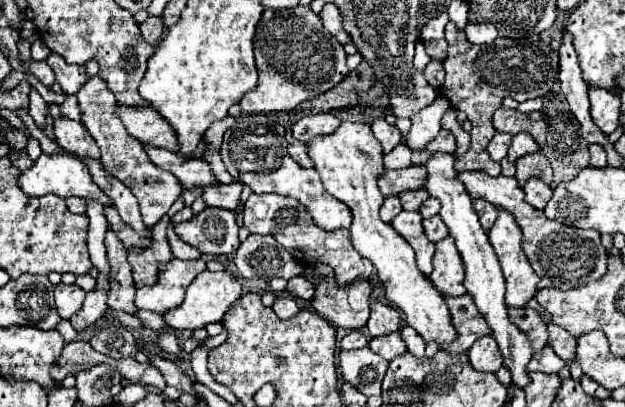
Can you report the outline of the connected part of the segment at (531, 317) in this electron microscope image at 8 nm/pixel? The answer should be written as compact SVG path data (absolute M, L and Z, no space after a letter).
M508 307L508 315L510 315L510 321L528 337L534 351L540 351L546 345L548 331L546 331L546 325L542 323L540 315L534 309L530 309L530 307L522 307L522 309Z

